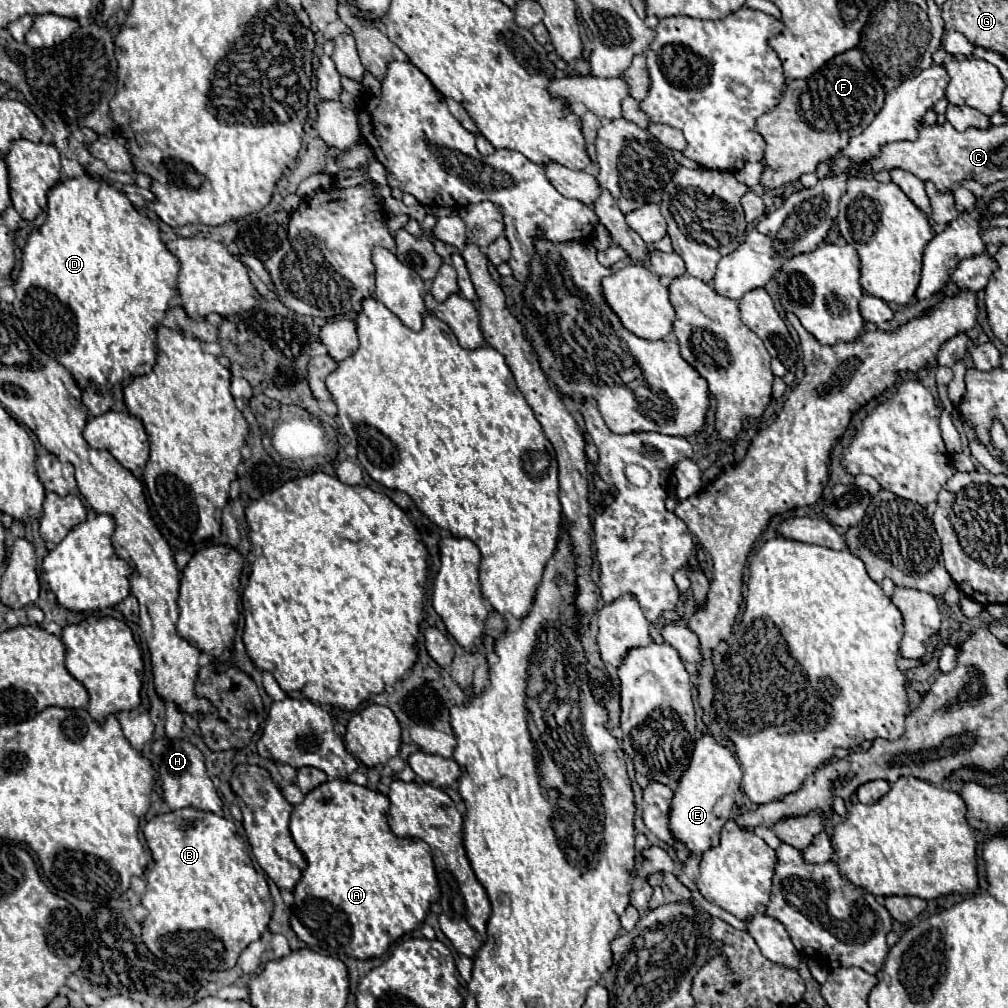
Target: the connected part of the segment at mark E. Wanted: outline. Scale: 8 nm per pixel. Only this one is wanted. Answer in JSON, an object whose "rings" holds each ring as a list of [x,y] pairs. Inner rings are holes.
{"rings":[[[701,736],[695,742],[689,766],[675,788],[669,810],[669,830],[673,838],[687,848],[687,858],[699,858],[707,850],[719,846],[719,832],[729,820],[739,782],[741,768],[737,758],[727,748],[719,746],[711,736]]]}

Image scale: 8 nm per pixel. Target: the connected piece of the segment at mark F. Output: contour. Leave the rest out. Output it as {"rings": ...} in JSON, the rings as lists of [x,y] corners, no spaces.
{"rings":[[[857,48],[837,54],[807,80],[791,80],[789,86],[785,86],[783,90],[781,102],[771,112],[763,114],[755,124],[755,132],[761,134],[767,144],[761,160],[765,170],[761,174],[759,184],[769,192],[773,188],[781,188],[785,184],[799,180],[801,174],[815,172],[819,162],[827,162],[835,158],[839,150],[843,150],[853,136],[865,130],[865,124],[871,124],[871,120],[877,116],[877,112],[883,106],[883,98],[885,98],[885,90],[875,82],[873,74],[863,64],[861,52]]]}

